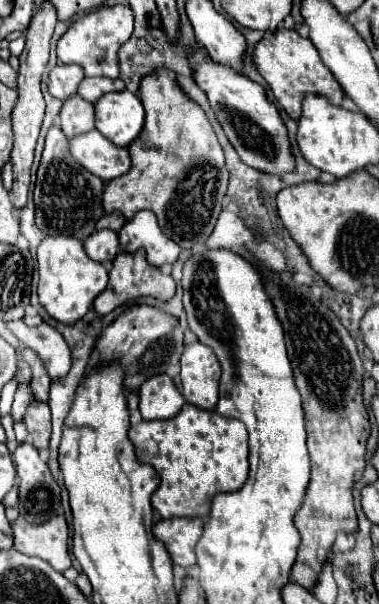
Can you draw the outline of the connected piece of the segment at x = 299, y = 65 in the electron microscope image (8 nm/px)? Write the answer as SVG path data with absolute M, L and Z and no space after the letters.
M279 27L271 37L261 39L255 45L253 61L257 63L257 69L263 75L263 79L273 89L275 99L281 103L281 107L293 119L299 119L299 115L301 115L301 101L309 93L325 95L333 105L341 105L341 101L345 97L345 93L343 93L341 85L335 81L333 73L323 65L315 45L311 43L311 39L301 37L295 29Z

